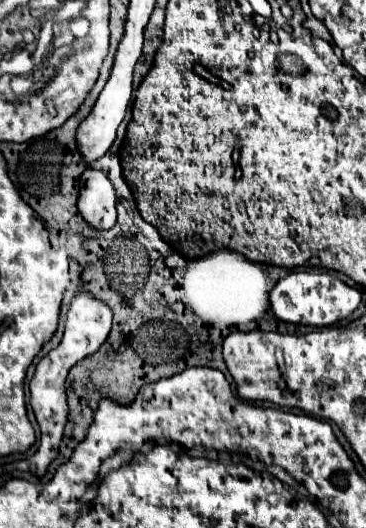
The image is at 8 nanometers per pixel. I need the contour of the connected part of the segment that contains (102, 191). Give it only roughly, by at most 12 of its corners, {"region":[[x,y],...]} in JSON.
{"region":[[104,171],[82,173],[78,211],[96,229],[116,223],[116,191]]}

